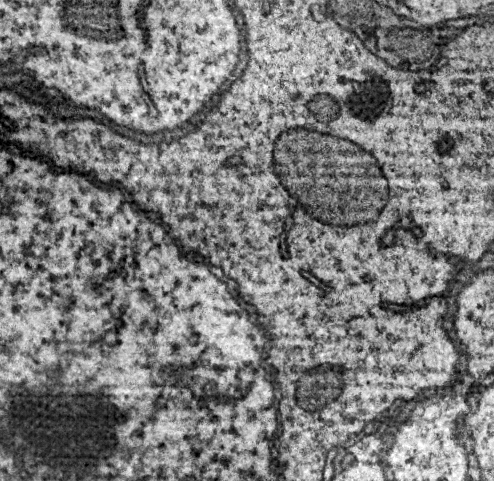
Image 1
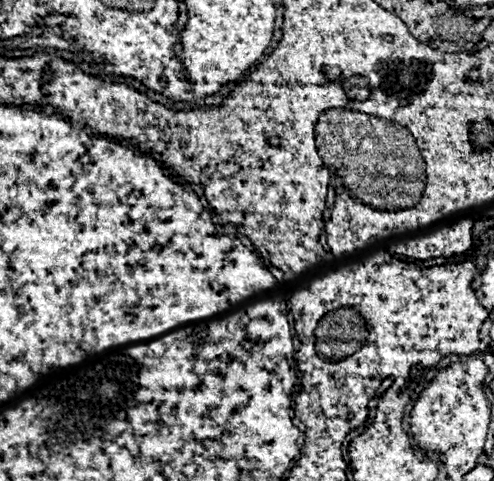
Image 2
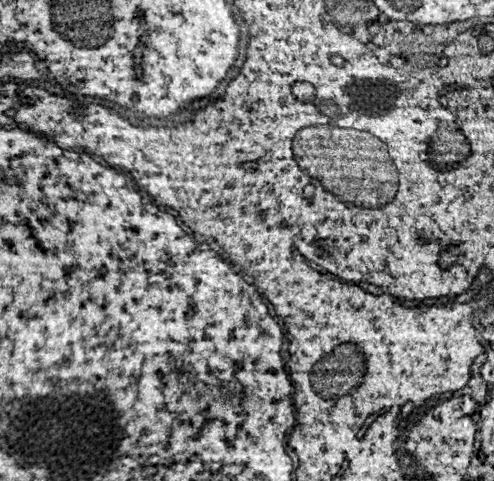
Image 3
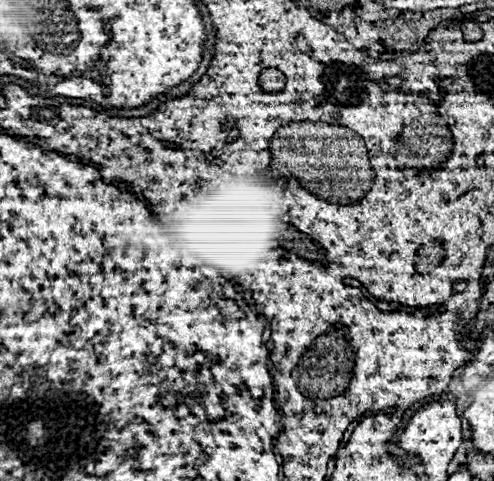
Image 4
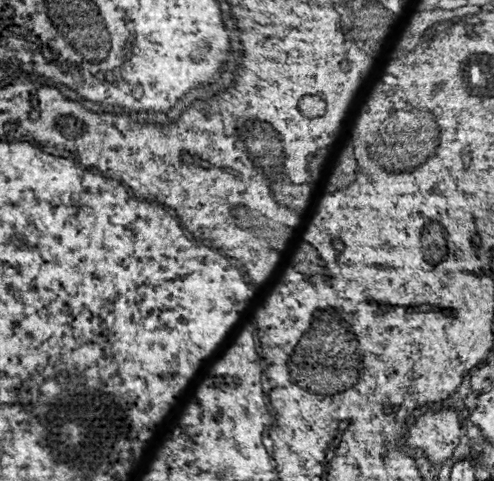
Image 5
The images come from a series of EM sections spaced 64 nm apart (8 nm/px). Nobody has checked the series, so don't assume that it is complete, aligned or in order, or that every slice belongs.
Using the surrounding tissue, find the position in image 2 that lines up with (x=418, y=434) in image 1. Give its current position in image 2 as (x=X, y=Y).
(x=437, y=397)

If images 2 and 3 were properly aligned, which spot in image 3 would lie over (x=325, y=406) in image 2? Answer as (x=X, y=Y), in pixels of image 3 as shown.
(x=316, y=441)

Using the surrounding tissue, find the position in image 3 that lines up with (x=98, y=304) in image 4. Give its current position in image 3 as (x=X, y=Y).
(x=124, y=299)

